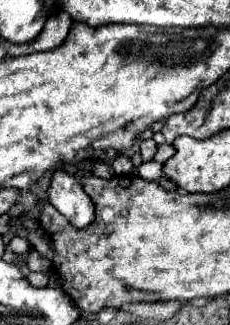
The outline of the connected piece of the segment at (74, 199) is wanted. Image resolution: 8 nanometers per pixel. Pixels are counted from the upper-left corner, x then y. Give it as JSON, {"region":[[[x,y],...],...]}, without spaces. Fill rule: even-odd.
{"region":[[[58,170],[48,188],[48,202],[76,228],[86,228],[94,220],[94,204],[80,182]]]}

